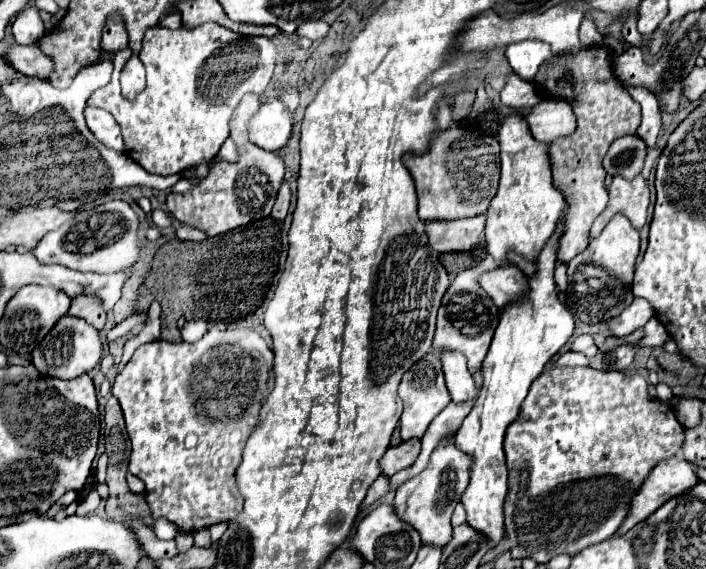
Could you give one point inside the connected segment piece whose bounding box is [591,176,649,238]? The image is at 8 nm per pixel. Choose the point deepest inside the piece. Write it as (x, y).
(631, 197)

